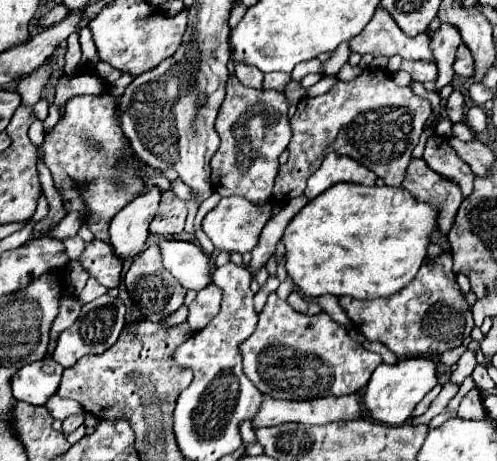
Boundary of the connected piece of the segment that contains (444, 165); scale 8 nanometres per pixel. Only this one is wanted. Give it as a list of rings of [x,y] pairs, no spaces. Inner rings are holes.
[[[431,135],[425,143],[425,153],[423,159],[427,161],[427,165],[437,171],[439,175],[459,183],[463,197],[469,197],[473,191],[473,171],[469,169],[469,165],[465,165],[463,161],[459,161],[459,157],[453,153],[453,147],[449,145],[447,137],[441,135]]]

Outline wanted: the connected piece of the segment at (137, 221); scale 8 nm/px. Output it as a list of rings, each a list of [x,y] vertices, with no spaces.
[[[151,187],[141,193],[129,205],[125,205],[109,225],[109,243],[113,245],[115,255],[121,259],[135,257],[145,249],[147,229],[157,213],[157,205],[161,199],[161,189]]]

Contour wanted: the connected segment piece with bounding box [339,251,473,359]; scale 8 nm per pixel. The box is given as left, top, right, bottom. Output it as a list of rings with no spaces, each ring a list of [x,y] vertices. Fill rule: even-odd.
[[[449,251],[437,259],[425,261],[417,277],[393,297],[373,301],[339,297],[339,305],[353,325],[367,337],[367,341],[387,345],[399,359],[441,355],[443,351],[461,345],[473,329],[473,315],[455,281]]]

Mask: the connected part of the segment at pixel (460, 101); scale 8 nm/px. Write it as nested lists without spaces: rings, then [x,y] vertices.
[[[453,91],[451,97],[447,99],[447,107],[445,107],[445,113],[449,115],[449,119],[453,123],[457,123],[457,121],[463,119],[463,105],[465,105],[463,95],[459,91]]]

